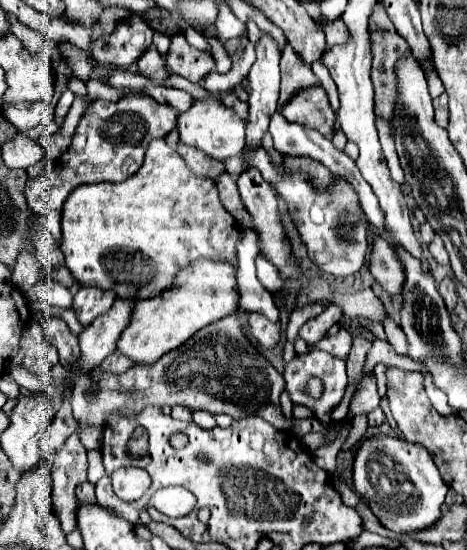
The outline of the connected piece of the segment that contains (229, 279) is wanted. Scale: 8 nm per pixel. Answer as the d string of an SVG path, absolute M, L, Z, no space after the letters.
M196 259L180 269L172 287L164 293L136 303L132 321L118 339L118 351L138 365L152 365L164 353L186 343L202 327L236 313L240 301L236 267L228 261Z

